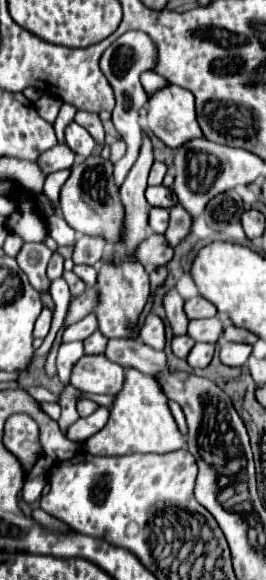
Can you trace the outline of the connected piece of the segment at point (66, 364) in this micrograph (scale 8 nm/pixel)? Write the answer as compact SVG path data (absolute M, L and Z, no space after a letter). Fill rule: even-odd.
M74 341L74 343L62 343L60 349L58 349L58 377L64 385L68 385L68 379L70 379L70 371L72 371L72 365L76 363L76 359L80 359L84 355L82 351L82 343L80 341Z

